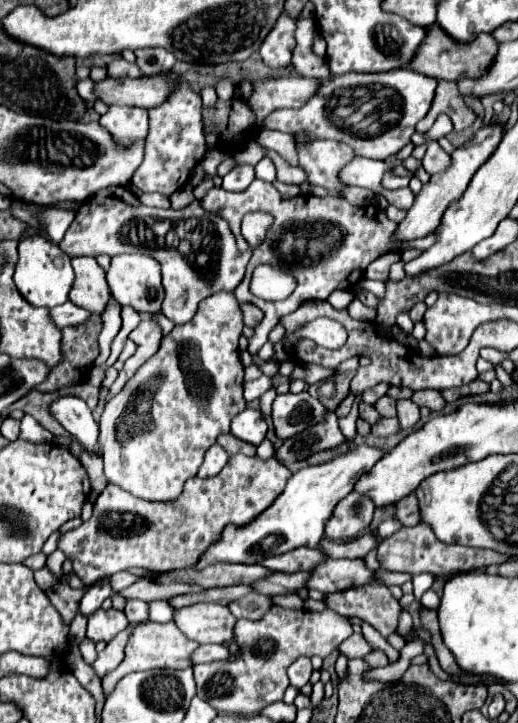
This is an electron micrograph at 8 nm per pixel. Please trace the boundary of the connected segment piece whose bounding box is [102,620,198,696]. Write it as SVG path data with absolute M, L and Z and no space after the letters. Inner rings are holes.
M142 622L136 626L128 646L126 646L126 656L122 660L122 664L104 676L102 680L102 688L104 688L104 696L108 696L120 678L124 678L124 674L134 672L136 670L136 662L140 662L140 670L152 670L152 668L190 668L192 666L192 652L198 648L198 644L194 640L188 640L182 632L178 632L178 626L174 622L166 622L166 624L158 624L158 622ZM132 664L132 668L130 668Z

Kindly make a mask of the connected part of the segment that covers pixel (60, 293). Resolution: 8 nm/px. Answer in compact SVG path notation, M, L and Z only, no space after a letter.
M32 234L20 240L18 254L20 254L20 260L16 264L14 282L22 292L22 296L26 296L26 300L30 300L30 304L34 306L54 308L58 304L64 304L68 300L68 292L74 282L70 256L66 256L56 244L48 242L42 234Z

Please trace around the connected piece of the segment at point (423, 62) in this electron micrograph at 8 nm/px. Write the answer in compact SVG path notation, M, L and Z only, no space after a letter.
M432 24L426 28L424 40L418 46L416 56L406 64L406 68L426 76L434 76L438 80L442 78L442 80L456 82L460 76L480 76L482 70L486 70L488 64L492 62L496 48L498 48L498 42L490 34L478 34L472 42L456 42L438 24Z

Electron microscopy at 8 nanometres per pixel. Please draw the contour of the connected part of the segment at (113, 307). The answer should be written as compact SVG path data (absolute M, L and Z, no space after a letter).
M110 296L106 308L100 314L102 322L104 322L104 328L100 332L100 354L94 360L94 364L106 364L106 360L110 356L110 344L120 330L120 308L122 306L118 304L118 300L114 300L114 296Z

